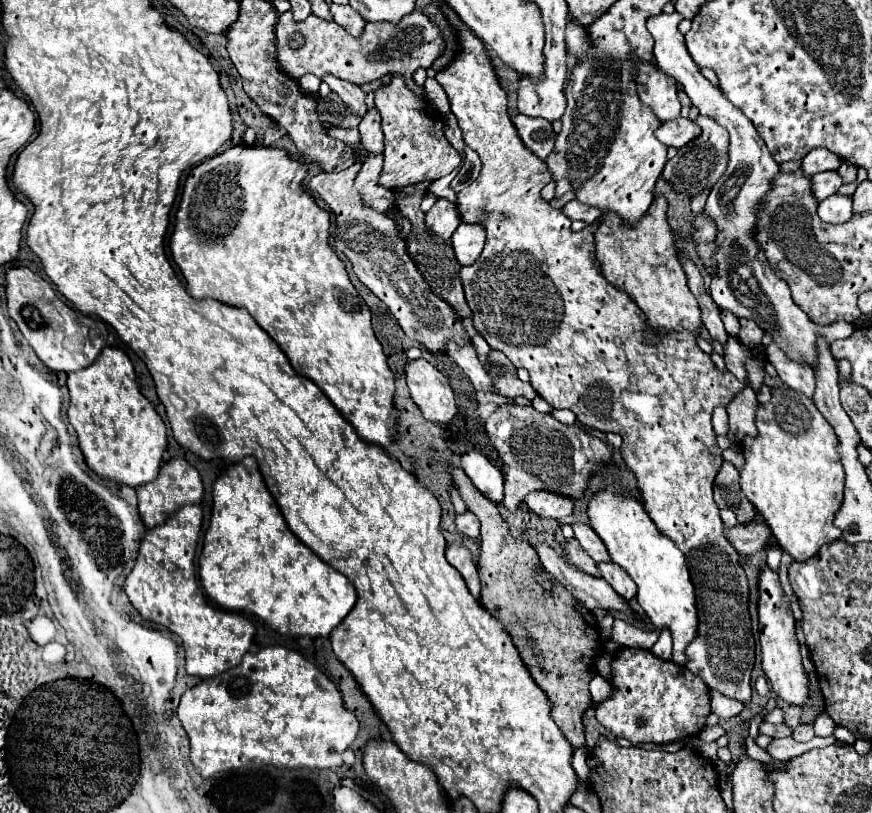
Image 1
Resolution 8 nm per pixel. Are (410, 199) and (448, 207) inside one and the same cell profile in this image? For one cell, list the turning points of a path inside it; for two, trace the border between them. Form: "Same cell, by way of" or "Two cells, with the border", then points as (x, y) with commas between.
Two cells, with the border (426, 214), (426, 227), (431, 232), (434, 232), (434, 235), (439, 235), (442, 239), (450, 241)

